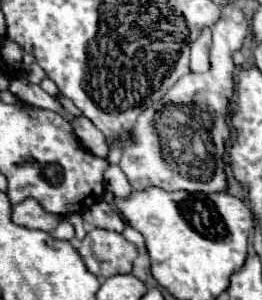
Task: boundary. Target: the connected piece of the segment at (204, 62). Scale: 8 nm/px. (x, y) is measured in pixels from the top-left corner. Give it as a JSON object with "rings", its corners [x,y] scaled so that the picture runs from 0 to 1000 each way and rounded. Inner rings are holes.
{"rings":[[[771,97],[771,117],[733,143],[733,183],[725,183],[725,223],[740,243],[794,237],[794,190],[809,157],[809,110],[802,97]]]}

